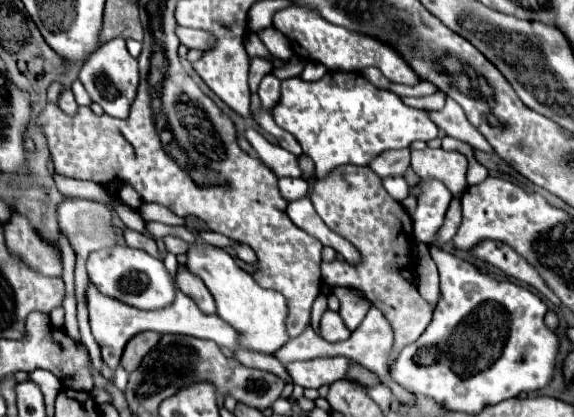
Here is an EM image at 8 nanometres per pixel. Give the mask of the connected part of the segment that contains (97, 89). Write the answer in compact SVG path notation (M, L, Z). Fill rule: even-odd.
M121 37L111 39L105 45L101 45L97 51L93 51L81 67L79 81L83 83L83 87L87 89L91 99L103 107L105 113L125 119L129 115L129 107L131 107L131 103L137 95L137 87L139 87L137 59L133 59L129 55L129 51L125 47L125 39L121 39Z

